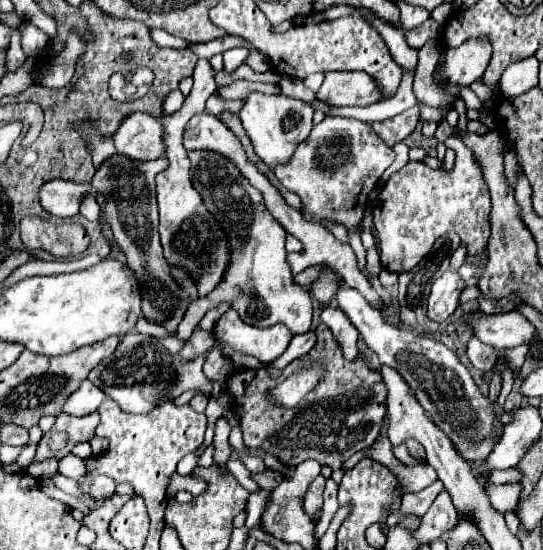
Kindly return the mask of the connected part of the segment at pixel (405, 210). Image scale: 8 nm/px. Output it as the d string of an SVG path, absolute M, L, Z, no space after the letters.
M452 135L445 145L457 152L451 170L431 170L425 162L409 162L395 172L379 192L373 208L373 226L379 240L381 264L391 272L405 272L417 266L417 262L421 262L421 258L431 250L433 242L445 232L455 232L461 238L469 260L479 262L487 254L487 242L491 238L489 190L463 140Z

